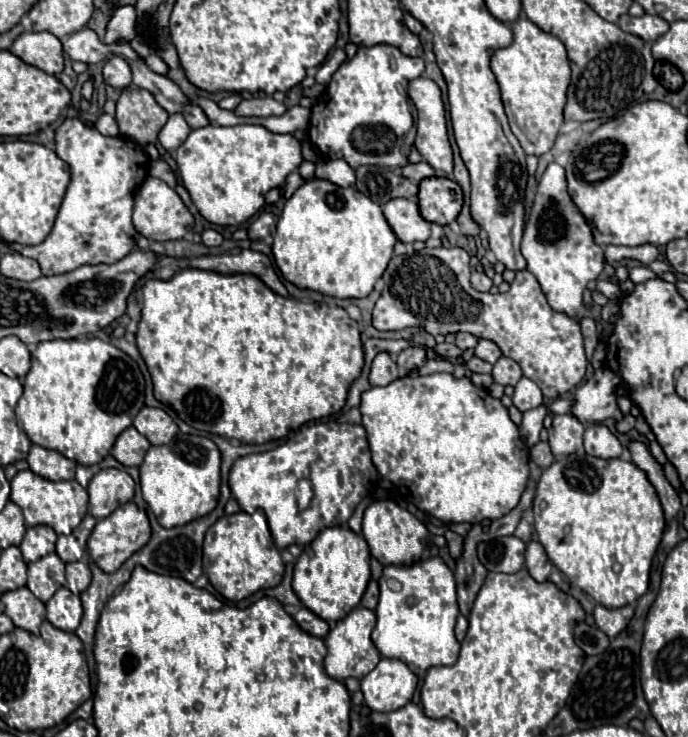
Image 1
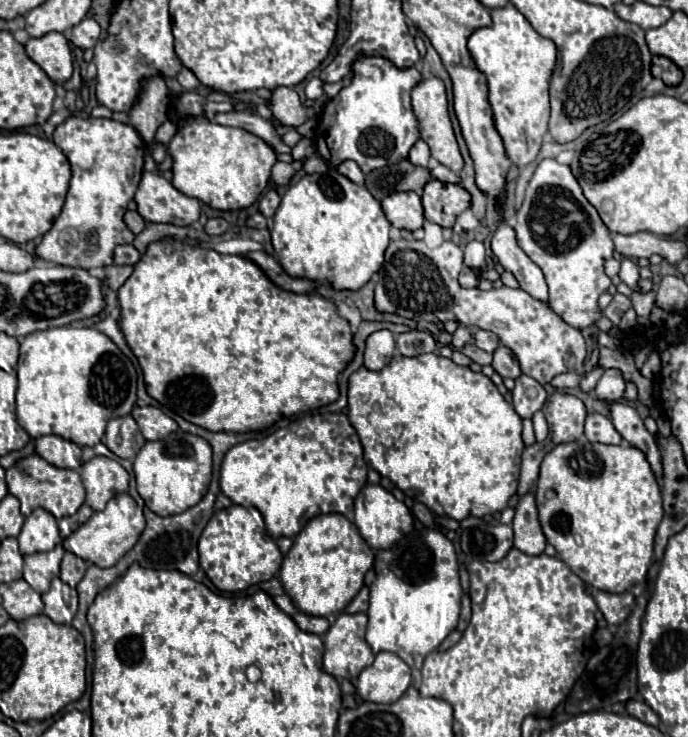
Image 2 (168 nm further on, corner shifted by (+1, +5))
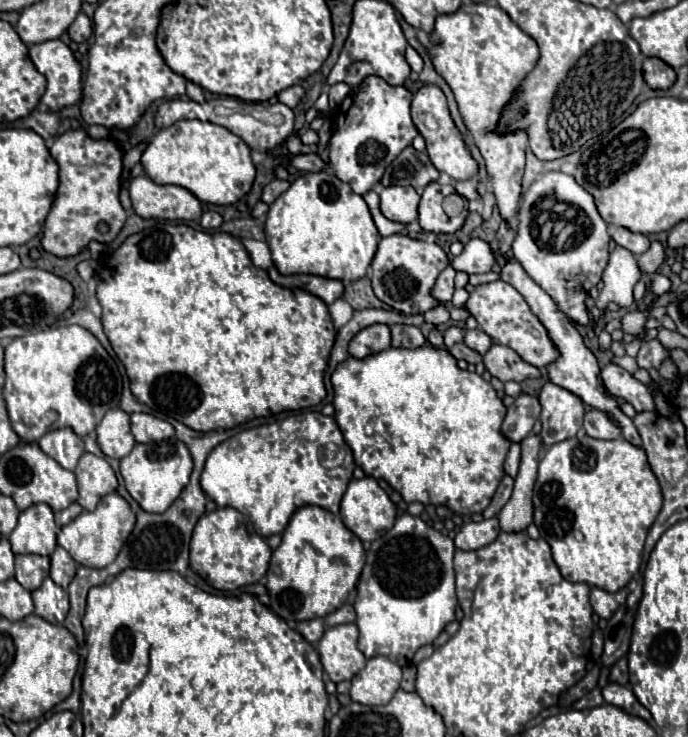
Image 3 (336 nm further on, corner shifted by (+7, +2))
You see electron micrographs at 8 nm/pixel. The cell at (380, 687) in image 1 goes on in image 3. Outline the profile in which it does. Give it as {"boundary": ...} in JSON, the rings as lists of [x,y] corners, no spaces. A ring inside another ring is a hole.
{"boundary":[[[373,656],[351,680],[351,698],[365,706],[387,704],[399,690],[401,666],[385,656]]]}

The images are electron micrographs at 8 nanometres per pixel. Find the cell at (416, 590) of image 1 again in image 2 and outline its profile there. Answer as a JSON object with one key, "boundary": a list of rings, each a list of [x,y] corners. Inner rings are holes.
{"boundary":[[[419,527],[413,529],[413,533],[417,535],[405,535],[391,549],[375,553],[375,581],[369,587],[369,623],[365,641],[373,653],[391,651],[397,653],[411,669],[421,669],[425,655],[435,651],[439,643],[457,627],[463,589],[459,583],[459,565],[453,543],[441,531],[431,527]]]}

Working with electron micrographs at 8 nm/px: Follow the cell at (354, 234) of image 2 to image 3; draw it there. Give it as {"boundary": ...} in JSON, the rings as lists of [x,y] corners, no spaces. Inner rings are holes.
{"boundary":[[[321,170],[299,176],[287,192],[283,192],[275,204],[271,204],[265,222],[265,238],[273,254],[273,264],[281,274],[315,274],[323,278],[335,278],[355,282],[365,276],[379,244],[379,232],[365,200],[351,190],[347,182]]]}

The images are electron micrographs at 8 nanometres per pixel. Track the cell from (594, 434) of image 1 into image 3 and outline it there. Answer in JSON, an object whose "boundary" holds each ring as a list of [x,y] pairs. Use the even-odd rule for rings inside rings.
{"boundary":[[[589,410],[585,414],[583,428],[591,438],[599,438],[599,440],[617,440],[617,438],[621,438],[619,426],[605,412],[599,412],[599,410]]]}

